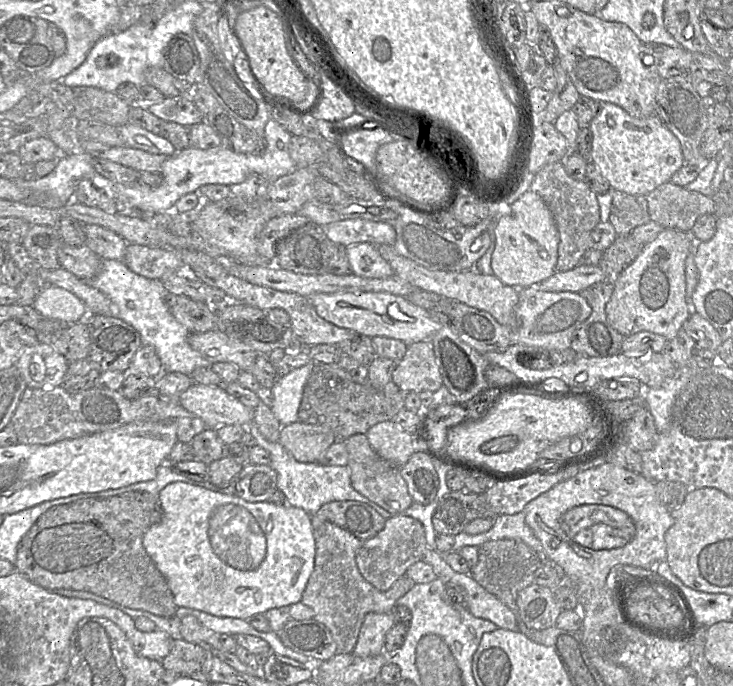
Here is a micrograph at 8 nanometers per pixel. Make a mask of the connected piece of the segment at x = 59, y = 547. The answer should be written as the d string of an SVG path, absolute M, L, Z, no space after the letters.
M132 491L52 507L18 544L15 571L50 591L90 592L130 609L173 617L178 606L166 578L143 545L145 533L163 517L159 494Z

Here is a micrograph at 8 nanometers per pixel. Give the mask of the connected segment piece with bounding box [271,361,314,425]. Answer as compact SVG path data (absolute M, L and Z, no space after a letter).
M314 362L295 369L279 378L272 387L272 413L282 425L298 422L298 410L305 384L313 370Z

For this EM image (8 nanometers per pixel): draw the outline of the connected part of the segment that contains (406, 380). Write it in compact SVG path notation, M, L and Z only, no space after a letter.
M431 340L411 344L407 347L404 357L397 362L391 381L404 393L422 391L436 392L442 386L442 378L437 366Z

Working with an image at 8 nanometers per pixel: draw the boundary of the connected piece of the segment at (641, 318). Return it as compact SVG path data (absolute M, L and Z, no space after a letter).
M667 228L645 244L634 261L613 278L613 293L605 307L609 324L624 337L649 331L667 340L674 338L691 315L685 293L685 260L695 244L690 233Z

